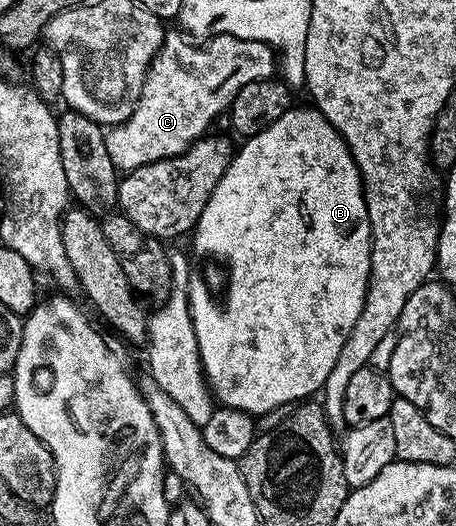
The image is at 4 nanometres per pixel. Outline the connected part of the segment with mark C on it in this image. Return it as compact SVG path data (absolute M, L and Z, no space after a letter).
M168 32L164 36L163 45L151 60L151 66L143 80L141 95L131 109L129 119L106 130L109 159L113 159L116 170L130 171L137 167L145 167L149 163L157 163L166 157L181 155L210 130L207 128L222 113L224 116L230 110L237 91L241 91L245 83L265 81L276 76L277 53L266 41L250 41L216 33L208 36L204 45L194 45L191 42L194 40L188 39L182 32L174 32Z

